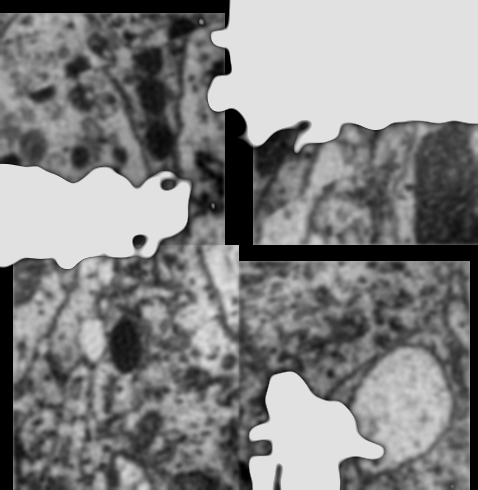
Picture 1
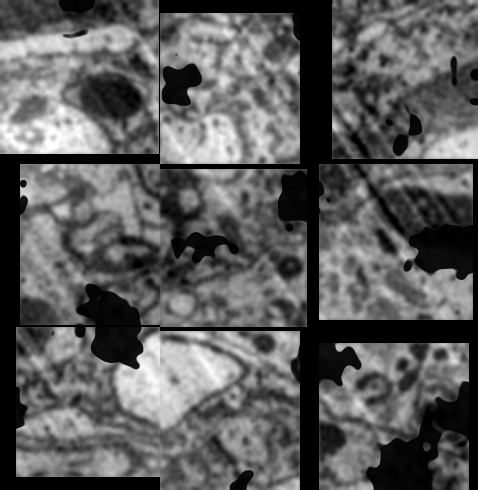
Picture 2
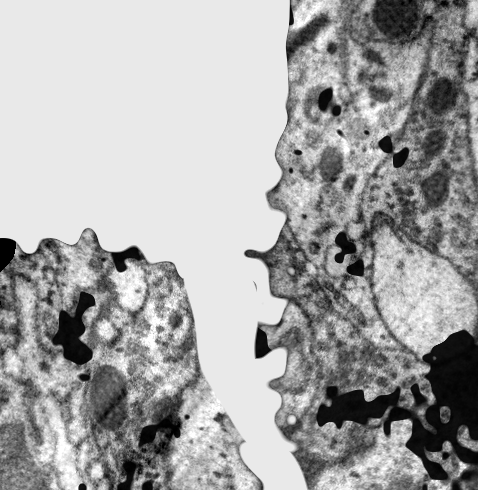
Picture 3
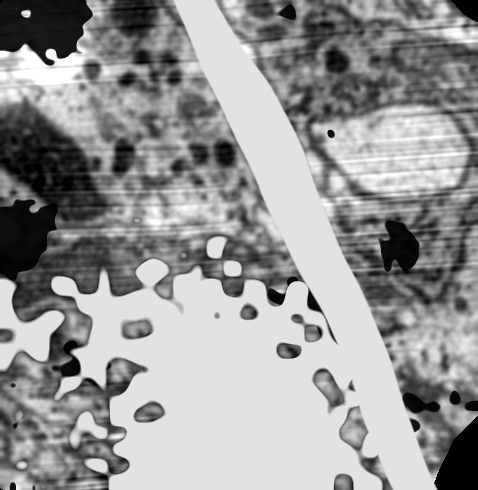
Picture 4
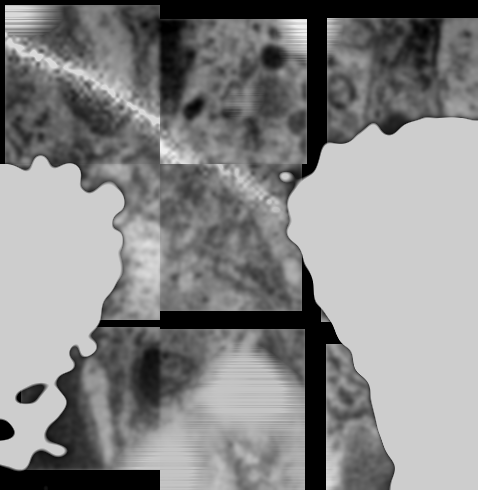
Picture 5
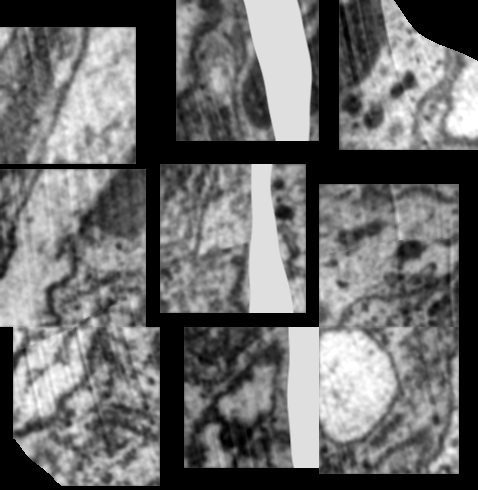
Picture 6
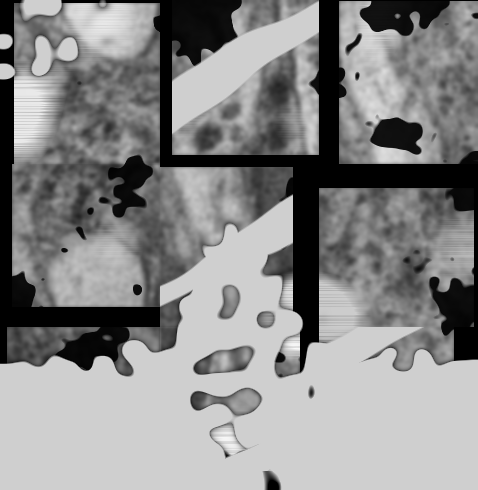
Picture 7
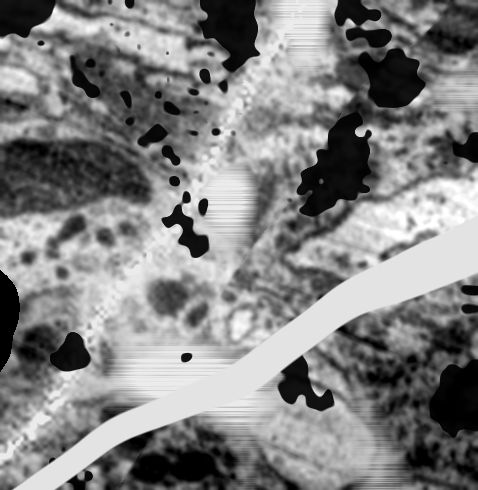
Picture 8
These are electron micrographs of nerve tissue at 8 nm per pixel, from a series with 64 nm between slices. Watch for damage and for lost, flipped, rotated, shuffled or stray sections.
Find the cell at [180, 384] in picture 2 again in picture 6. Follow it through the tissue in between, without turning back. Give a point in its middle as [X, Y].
[353, 383]

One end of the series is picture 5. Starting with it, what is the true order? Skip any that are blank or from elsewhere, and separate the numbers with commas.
5, 2, 4, 3, 8, 1, 7, 6

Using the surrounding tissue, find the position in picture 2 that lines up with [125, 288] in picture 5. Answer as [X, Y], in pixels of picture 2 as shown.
[196, 126]

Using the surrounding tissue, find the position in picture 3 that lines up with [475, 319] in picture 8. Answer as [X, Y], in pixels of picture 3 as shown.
[312, 482]

